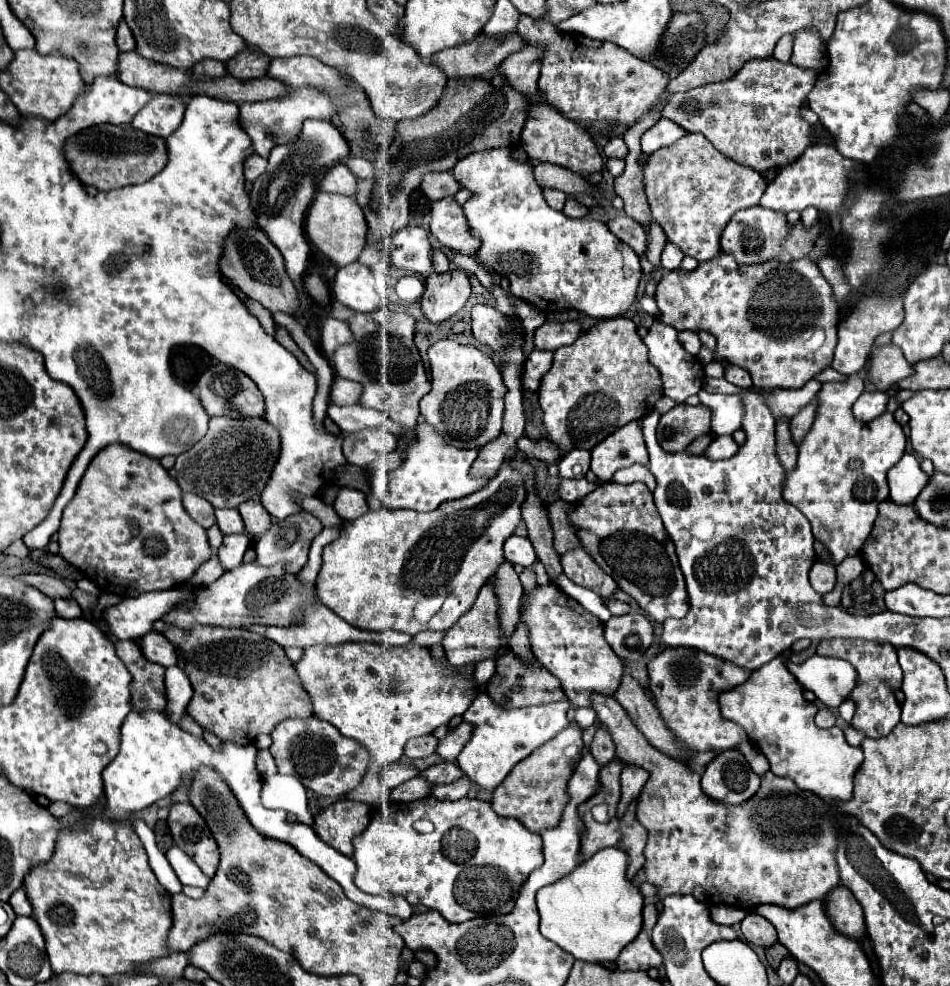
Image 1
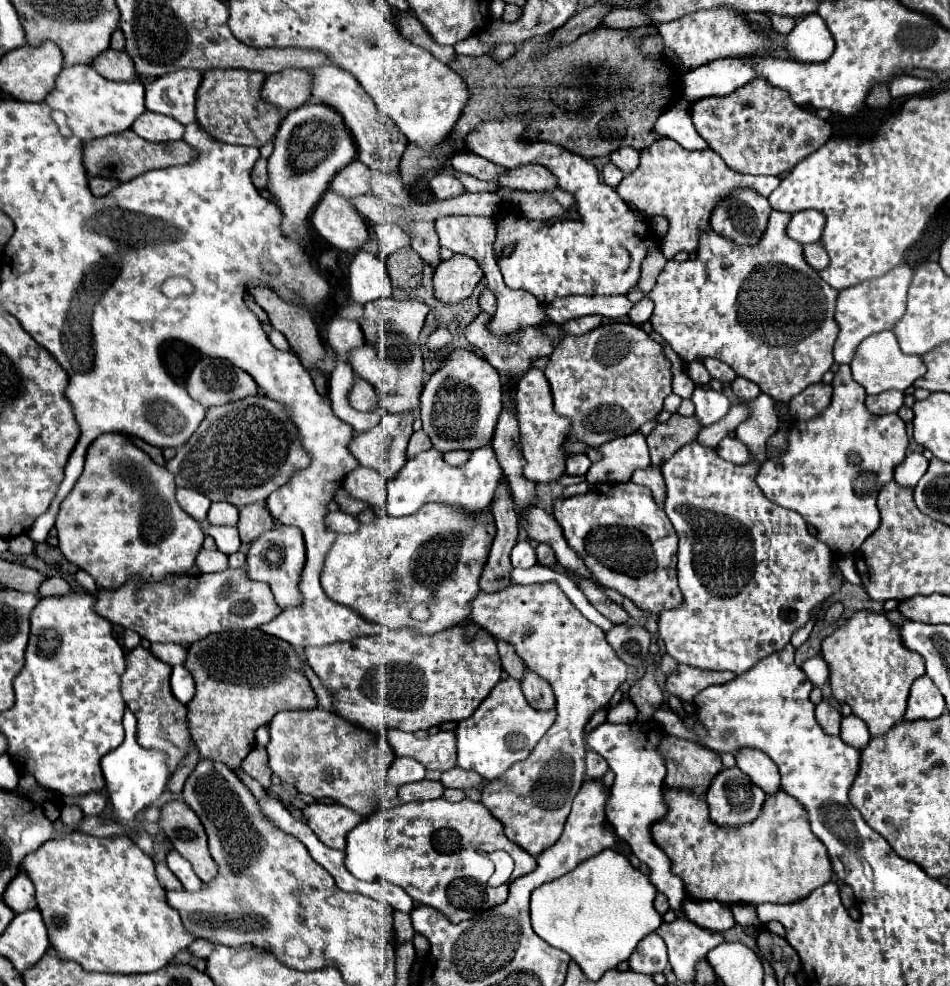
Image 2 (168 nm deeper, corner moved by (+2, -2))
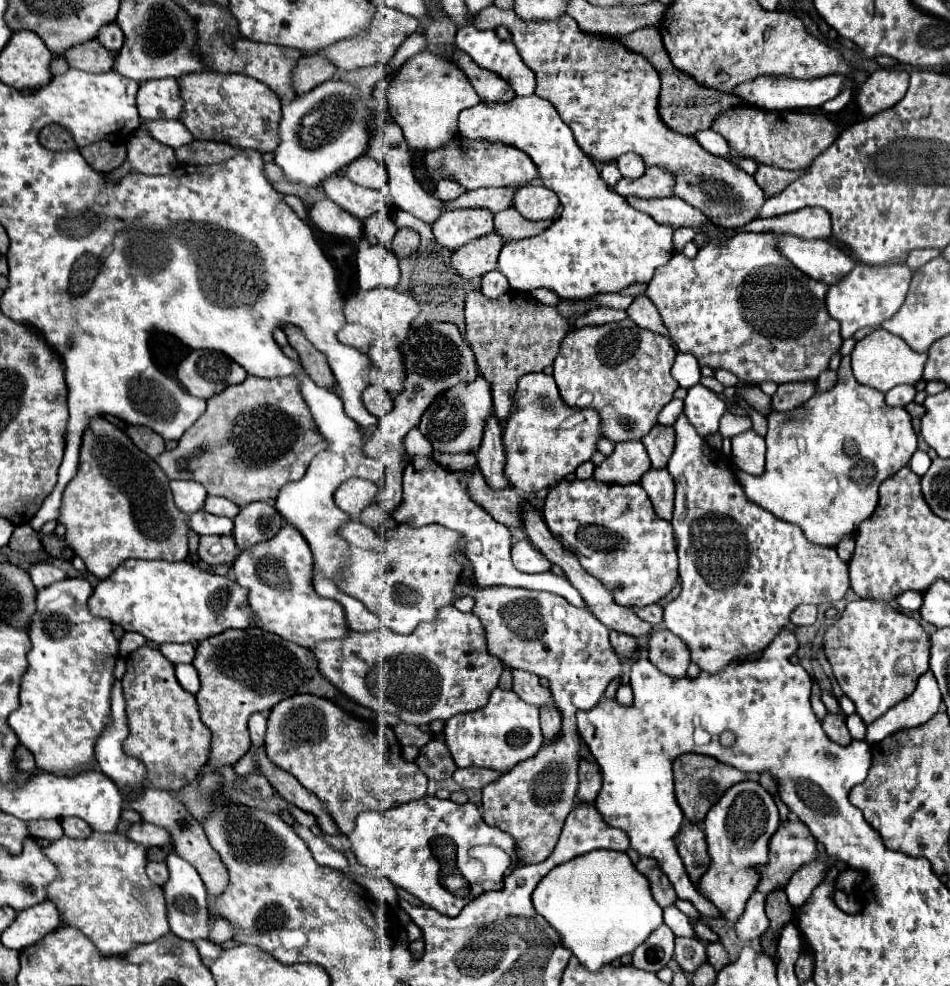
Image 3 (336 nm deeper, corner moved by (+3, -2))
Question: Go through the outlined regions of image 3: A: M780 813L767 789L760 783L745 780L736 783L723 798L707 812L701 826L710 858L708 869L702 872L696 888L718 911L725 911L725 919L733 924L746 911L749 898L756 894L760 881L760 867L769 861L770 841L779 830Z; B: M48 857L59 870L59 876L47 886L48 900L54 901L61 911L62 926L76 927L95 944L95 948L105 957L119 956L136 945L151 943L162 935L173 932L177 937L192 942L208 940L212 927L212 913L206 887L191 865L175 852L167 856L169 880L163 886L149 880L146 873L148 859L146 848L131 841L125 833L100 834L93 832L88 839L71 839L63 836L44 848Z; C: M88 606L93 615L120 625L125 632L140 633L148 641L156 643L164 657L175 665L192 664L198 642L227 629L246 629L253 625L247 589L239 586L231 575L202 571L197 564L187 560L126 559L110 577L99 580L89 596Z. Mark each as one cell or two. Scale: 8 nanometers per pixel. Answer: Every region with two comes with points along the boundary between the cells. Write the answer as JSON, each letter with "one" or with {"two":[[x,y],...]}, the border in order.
{"A":"one","B":{"two":[[162,886],[161,890],[166,907],[166,921],[171,931]]},"C":{"two":[[194,645],[191,642],[163,642],[159,646]]}}

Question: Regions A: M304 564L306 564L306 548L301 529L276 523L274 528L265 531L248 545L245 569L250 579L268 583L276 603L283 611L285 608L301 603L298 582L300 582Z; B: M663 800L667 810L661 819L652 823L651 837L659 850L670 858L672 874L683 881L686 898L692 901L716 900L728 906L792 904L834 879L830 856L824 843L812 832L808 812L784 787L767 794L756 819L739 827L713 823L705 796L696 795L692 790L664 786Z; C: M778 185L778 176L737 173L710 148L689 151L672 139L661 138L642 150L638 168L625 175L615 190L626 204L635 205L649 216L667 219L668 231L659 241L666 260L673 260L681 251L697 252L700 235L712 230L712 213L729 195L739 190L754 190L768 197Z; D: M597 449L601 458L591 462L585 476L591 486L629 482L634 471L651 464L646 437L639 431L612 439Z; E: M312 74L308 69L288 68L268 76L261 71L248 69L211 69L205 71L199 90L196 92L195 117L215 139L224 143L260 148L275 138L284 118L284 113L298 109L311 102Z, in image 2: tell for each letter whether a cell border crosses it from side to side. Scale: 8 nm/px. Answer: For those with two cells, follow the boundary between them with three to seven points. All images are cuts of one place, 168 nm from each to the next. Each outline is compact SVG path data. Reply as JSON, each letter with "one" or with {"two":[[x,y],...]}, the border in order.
{"A":"one","B":"one","C":"one","D":"one","E":{"two":[[266,75],[260,88],[260,97],[283,113]]}}

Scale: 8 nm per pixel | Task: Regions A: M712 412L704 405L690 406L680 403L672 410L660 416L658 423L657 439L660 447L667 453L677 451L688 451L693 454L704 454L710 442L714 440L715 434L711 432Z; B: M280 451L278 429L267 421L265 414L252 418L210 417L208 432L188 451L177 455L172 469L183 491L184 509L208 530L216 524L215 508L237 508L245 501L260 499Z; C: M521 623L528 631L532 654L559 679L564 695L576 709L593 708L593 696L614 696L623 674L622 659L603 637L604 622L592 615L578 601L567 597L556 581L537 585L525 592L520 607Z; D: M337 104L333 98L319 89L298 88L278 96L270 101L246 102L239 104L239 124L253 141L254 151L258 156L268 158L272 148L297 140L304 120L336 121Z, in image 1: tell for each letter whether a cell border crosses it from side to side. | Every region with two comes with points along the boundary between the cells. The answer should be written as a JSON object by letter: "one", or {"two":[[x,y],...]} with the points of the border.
{"A":{"two":[[711,432],[700,434],[685,450]]},"B":{"two":[[183,492],[196,492],[214,508]]},"C":"one","D":"one"}

